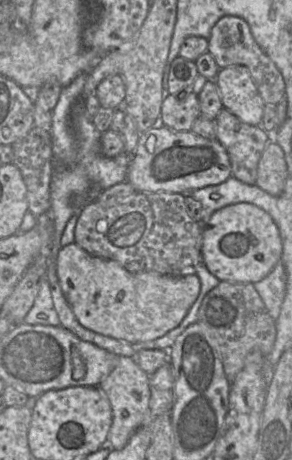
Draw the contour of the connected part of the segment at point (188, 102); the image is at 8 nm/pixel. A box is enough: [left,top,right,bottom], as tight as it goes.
[162,91,201,131]

